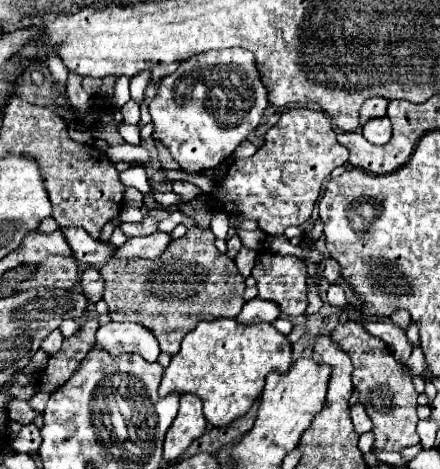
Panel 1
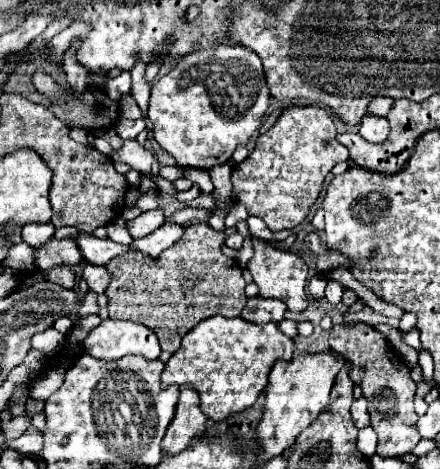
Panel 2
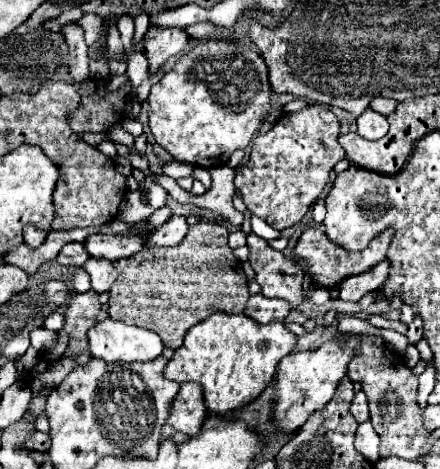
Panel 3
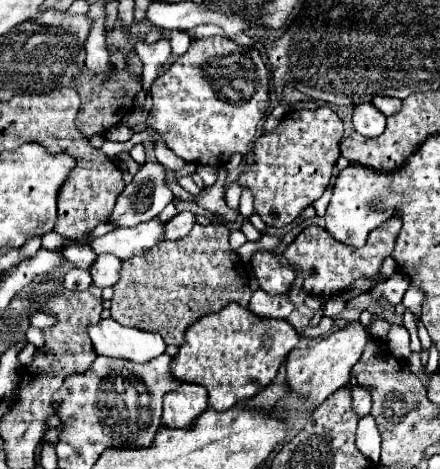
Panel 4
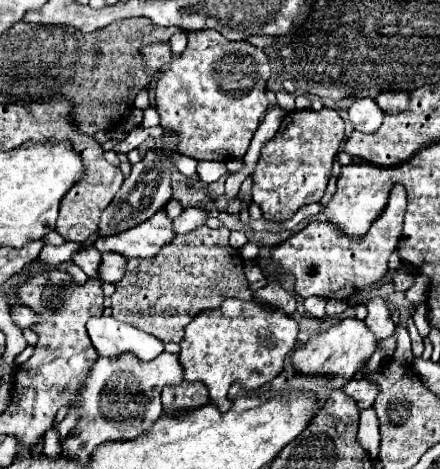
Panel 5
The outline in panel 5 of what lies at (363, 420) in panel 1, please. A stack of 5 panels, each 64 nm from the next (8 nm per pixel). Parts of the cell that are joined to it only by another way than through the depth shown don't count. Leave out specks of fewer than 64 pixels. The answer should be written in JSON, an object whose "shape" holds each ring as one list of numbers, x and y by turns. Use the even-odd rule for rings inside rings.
{"shape":[[350,380,344,388,342,388,348,396,352,396,358,404,358,410,366,410,374,404,374,398,378,394,376,384,368,382,368,380]]}

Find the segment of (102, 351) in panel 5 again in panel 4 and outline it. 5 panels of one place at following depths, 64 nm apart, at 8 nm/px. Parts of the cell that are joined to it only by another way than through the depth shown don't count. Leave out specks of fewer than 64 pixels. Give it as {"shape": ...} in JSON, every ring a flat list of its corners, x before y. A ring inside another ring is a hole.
{"shape":[[112,318,88,326,88,336,92,340,94,352,98,356,108,356,108,358,124,358,144,363,164,354,166,350,166,344,158,334,122,326]]}

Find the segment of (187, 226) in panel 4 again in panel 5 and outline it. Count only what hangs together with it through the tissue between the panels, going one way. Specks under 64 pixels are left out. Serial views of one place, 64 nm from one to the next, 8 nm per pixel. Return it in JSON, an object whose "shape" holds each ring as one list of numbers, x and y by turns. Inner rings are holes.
{"shape":[[184,208,184,212,172,222,172,228,176,228,176,234,188,234,194,228,202,226,208,216,210,214,202,208]]}

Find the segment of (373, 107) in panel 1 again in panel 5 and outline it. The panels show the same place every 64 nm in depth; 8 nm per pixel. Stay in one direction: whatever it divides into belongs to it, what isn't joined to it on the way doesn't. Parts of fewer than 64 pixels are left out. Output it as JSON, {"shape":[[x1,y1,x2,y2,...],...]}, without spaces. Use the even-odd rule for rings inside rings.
{"shape":[[382,92,380,96,376,96,376,104,386,114,398,114,408,108,410,94,408,92]]}

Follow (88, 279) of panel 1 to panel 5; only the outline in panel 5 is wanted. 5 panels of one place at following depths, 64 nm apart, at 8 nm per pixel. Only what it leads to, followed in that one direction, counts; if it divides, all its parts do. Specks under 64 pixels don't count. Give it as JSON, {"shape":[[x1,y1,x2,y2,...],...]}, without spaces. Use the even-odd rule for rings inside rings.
{"shape":[[104,254,100,262,100,282,102,284,116,284,124,276,126,258,120,254]]}

